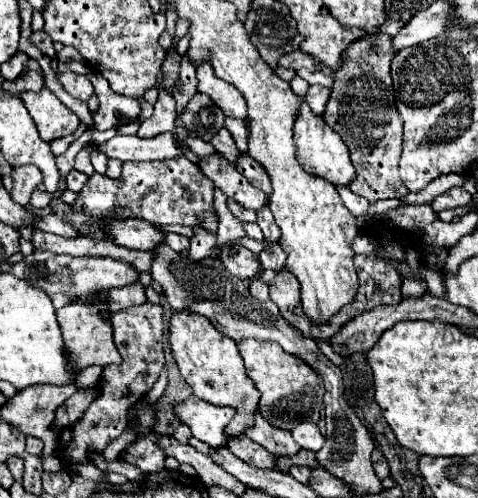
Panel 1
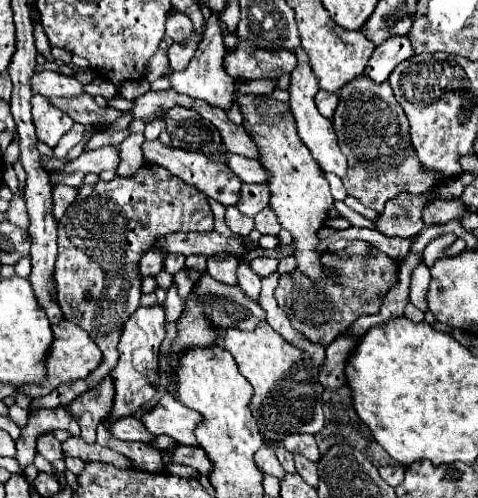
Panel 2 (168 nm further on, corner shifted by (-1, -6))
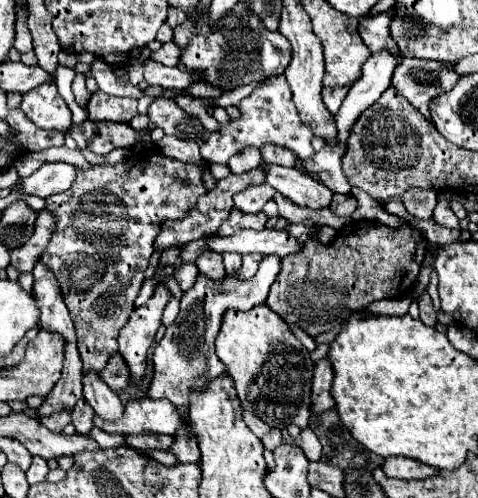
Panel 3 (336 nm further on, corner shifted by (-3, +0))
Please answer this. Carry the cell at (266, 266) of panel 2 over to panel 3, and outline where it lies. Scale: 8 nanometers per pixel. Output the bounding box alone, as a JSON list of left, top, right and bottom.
[233,254,263,280]

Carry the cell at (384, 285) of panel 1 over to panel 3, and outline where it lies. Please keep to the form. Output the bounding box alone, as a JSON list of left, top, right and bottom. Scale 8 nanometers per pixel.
[267,220,427,338]

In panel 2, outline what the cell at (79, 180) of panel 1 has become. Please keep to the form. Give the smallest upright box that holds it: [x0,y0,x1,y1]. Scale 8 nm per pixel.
[53,186,79,220]

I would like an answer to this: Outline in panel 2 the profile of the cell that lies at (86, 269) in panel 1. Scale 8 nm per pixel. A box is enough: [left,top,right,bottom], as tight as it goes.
[139,250,165,278]

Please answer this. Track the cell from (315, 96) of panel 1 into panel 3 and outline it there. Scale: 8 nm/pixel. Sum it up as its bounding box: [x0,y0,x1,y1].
[323,88,349,114]

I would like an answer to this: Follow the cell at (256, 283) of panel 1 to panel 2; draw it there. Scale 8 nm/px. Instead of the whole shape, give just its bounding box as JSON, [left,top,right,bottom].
[237,260,261,300]

